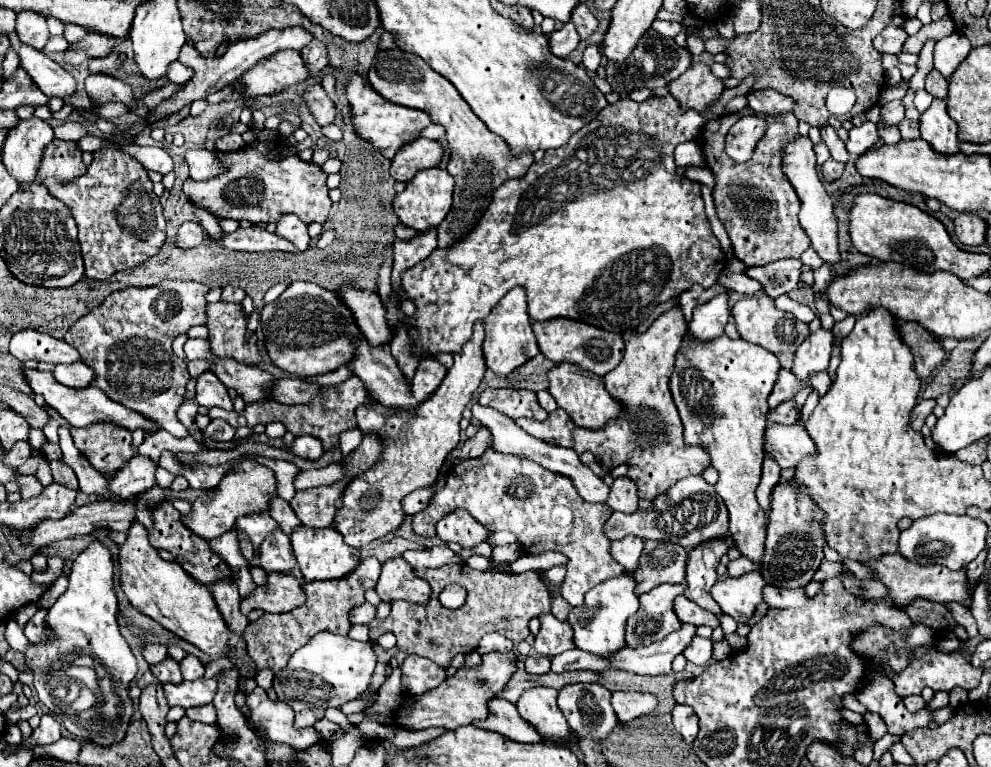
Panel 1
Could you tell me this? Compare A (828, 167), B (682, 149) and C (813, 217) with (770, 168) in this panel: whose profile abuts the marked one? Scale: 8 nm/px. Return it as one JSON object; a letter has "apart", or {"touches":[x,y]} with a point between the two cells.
{"A":"apart","B":{"touches":[703,154]},"C":{"touches":[794,191]}}

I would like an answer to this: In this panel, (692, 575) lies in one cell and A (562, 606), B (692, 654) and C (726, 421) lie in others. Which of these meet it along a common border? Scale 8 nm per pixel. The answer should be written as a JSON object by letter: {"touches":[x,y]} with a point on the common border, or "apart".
{"A":"apart","B":"apart","C":{"touches":[731,539]}}

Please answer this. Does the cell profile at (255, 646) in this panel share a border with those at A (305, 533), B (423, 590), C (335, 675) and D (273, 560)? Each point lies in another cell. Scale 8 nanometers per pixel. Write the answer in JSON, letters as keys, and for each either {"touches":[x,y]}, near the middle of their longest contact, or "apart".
{"A":{"touches":[332,579]},"B":{"touches":[379,576]},"C":{"touches":[307,642]},"D":"apart"}

